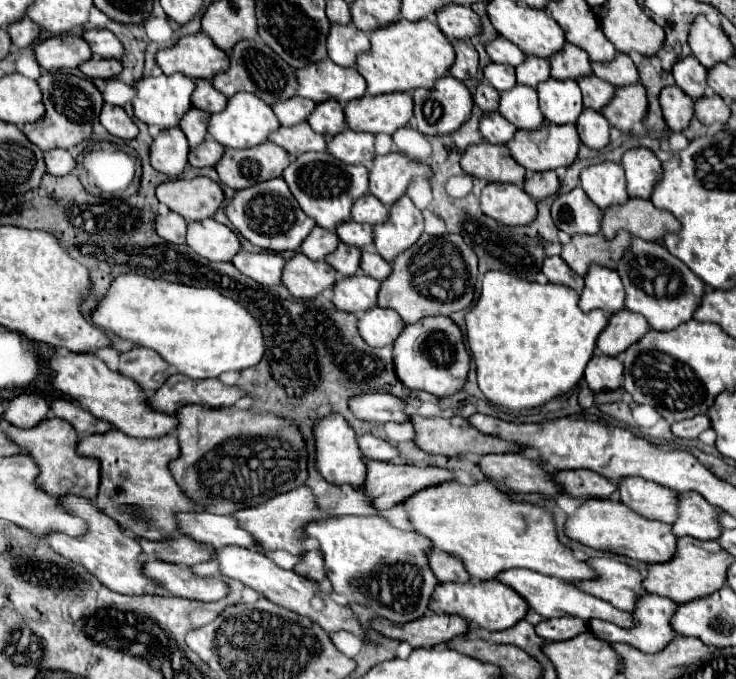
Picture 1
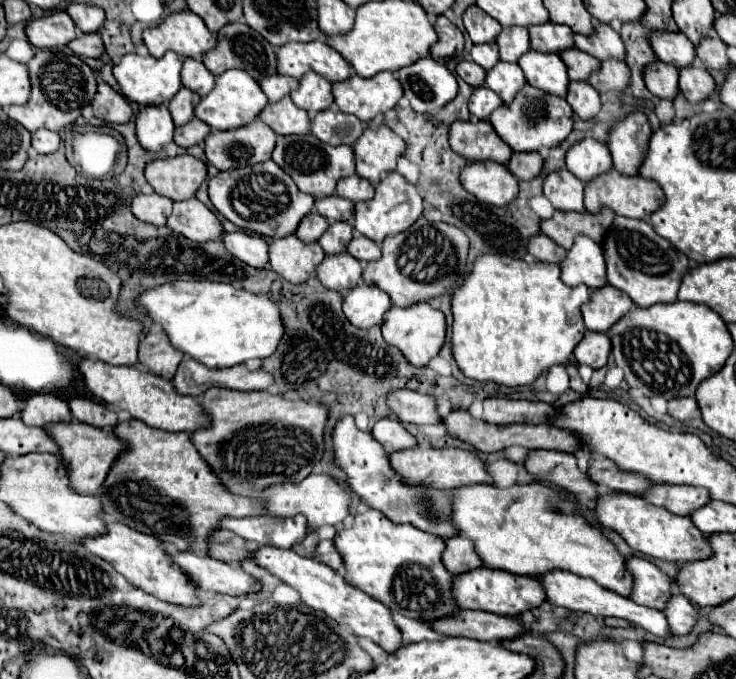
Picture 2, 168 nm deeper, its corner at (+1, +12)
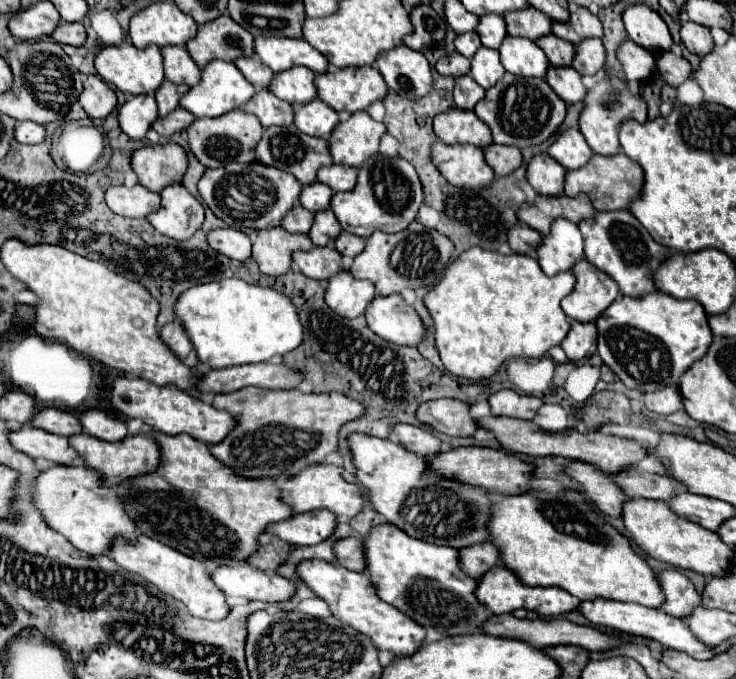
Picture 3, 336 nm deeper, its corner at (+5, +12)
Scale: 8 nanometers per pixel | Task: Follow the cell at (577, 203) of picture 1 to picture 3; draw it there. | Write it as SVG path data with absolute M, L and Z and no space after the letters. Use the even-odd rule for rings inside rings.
M538 154L528 164L528 182L540 196L562 196L566 170L548 154Z

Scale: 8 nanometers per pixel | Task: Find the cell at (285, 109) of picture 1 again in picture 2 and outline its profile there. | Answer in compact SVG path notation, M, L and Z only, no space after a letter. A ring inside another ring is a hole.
M280 74L258 80L258 86L264 90L264 94L268 96L270 102L276 102L276 100L282 100L284 96L288 96L292 92L292 88L296 88L296 84L298 84L296 78L280 76Z

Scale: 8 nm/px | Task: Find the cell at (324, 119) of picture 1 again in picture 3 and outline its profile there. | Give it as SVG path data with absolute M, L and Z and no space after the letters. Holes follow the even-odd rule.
M296 66L286 72L276 74L268 90L272 90L272 94L276 94L280 100L290 102L292 106L308 104L312 102L312 98L318 96L314 78L316 74L310 68Z

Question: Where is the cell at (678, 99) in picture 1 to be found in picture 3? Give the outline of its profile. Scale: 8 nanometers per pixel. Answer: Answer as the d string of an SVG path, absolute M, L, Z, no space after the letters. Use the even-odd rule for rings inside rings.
M626 40L618 50L618 60L624 66L626 78L634 82L644 82L656 72L656 58L652 52L640 48L632 40Z

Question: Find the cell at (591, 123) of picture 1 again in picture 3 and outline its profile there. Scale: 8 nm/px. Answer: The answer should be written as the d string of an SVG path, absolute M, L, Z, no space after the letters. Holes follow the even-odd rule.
M550 66L546 82L566 104L584 102L584 96L588 96L588 88L582 84L582 76L574 68Z

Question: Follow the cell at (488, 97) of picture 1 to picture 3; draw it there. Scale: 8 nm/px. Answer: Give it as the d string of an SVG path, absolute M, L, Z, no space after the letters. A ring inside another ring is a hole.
M452 52L450 56L442 58L436 62L436 70L444 76L452 76L452 78L458 78L458 76L466 76L468 74L468 64L470 60L464 58L462 54L458 52Z

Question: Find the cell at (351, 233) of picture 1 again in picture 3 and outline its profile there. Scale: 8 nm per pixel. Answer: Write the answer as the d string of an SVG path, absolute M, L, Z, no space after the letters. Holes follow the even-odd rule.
M320 182L304 186L304 190L300 194L300 204L306 210L310 210L312 214L316 214L320 210L328 210L330 200L332 200L332 190L326 184L320 184Z

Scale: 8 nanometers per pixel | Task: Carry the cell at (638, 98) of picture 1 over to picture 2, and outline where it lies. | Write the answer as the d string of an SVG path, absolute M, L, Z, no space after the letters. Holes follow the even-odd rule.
M616 58L602 60L600 68L588 78L588 82L598 92L612 90L614 94L622 94L628 88L628 66Z

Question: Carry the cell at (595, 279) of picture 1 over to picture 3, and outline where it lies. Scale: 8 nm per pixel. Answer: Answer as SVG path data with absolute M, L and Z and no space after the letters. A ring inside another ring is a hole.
M564 218L556 220L550 234L544 236L536 250L540 268L548 276L556 276L560 272L572 272L580 258L584 258L584 238L580 228Z

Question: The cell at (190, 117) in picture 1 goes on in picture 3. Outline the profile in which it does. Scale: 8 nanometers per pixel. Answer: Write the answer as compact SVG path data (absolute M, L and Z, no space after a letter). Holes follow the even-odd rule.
M164 80L164 84L156 90L156 102L158 102L158 114L168 116L168 112L176 110L180 106L180 96L188 92L186 84L174 84Z

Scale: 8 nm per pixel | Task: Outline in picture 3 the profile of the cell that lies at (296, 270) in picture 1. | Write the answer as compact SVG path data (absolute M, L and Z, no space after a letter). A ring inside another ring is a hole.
M270 228L270 230L258 230L256 238L252 242L252 258L258 262L260 272L268 276L282 276L284 272L292 270L292 252L304 252L312 250L312 240L308 240L306 234L290 234L284 228Z

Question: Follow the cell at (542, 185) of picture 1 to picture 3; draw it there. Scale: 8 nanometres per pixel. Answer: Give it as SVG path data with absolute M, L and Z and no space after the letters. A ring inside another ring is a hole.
M490 144L488 148L484 148L484 156L498 176L508 176L522 166L522 152L512 146Z

